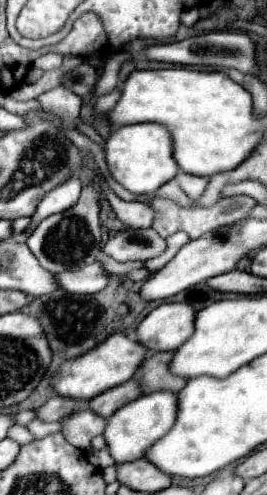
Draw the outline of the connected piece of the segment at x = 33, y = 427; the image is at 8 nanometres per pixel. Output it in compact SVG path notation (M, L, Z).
M31 420L29 424L27 424L27 430L35 436L35 438L43 438L43 436L47 436L47 434L53 434L53 432L59 432L61 430L61 426L59 426L59 422L53 422L53 424L47 424L47 422L41 422L41 420Z

